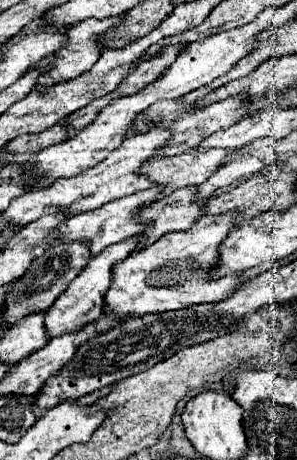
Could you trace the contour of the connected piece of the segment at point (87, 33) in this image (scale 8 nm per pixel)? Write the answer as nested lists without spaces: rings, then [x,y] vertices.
[[[110,17],[110,19],[102,19],[102,21],[100,21],[100,19],[86,19],[86,21],[78,23],[78,25],[74,25],[74,27],[66,33],[68,43],[66,43],[60,51],[54,51],[54,53],[50,53],[46,59],[42,59],[42,61],[34,63],[32,67],[28,67],[28,71],[30,71],[30,69],[46,69],[46,67],[50,67],[48,71],[44,71],[44,73],[38,77],[36,89],[42,91],[42,89],[46,89],[46,87],[52,87],[54,83],[64,83],[64,81],[70,81],[70,79],[78,77],[78,75],[90,71],[92,65],[94,65],[94,63],[98,61],[98,57],[100,57],[102,41],[98,39],[98,35],[102,35],[104,31],[108,31],[110,25],[118,25],[118,23],[120,23],[120,17]]]

